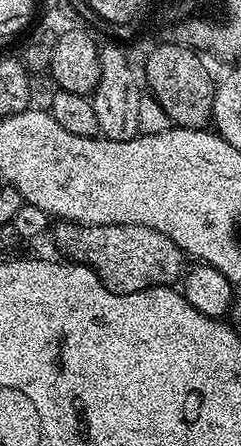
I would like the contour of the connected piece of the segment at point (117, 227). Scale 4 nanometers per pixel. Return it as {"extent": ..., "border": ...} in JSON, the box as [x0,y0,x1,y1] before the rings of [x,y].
{"extent":[52,220,188,294],"border":[[[64,220],[55,223],[52,228],[52,236],[54,232],[54,244],[63,252],[67,261],[75,264],[86,264],[98,277],[101,278],[103,286],[108,290],[112,290],[116,294],[132,294],[139,292],[145,288],[156,288],[159,286],[174,286],[183,279],[184,273],[188,268],[188,257],[185,252],[180,250],[180,246],[176,246],[176,242],[172,242],[172,238],[168,238],[168,234],[164,234],[160,230],[152,230],[152,226],[144,226],[143,224],[73,224],[70,220]]]}

